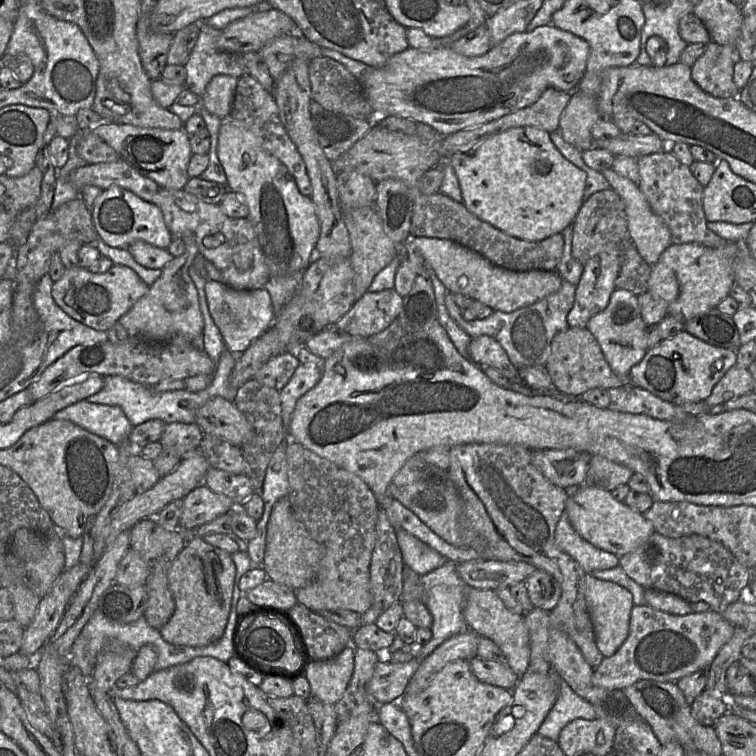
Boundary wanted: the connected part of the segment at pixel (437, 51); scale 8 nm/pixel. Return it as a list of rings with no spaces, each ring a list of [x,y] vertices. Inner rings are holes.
[[[548,24],[531,32],[511,34],[492,46],[487,53],[477,57],[460,55],[444,46],[418,49],[408,47],[391,56],[383,67],[368,67],[359,82],[375,116],[415,120],[432,127],[445,137],[530,106],[546,89],[573,92],[584,75],[588,57],[589,45],[584,39]]]

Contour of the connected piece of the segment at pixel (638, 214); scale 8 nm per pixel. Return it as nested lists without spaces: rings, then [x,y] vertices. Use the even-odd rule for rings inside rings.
[[[612,168],[602,170],[600,173],[608,181],[610,188],[619,195],[624,204],[629,240],[633,243],[643,260],[650,266],[654,265],[661,253],[672,244],[668,227],[659,216],[653,213],[637,184],[619,176]]]

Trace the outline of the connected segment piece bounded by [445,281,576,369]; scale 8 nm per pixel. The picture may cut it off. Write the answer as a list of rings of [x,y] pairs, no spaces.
[[[562,281],[561,287],[556,293],[553,293],[531,305],[522,307],[516,311],[505,313],[494,311],[485,319],[476,319],[467,321],[463,318],[463,311],[455,303],[452,293],[445,296],[445,306],[451,318],[471,337],[489,336],[495,339],[507,353],[511,363],[518,369],[525,366],[545,365],[550,355],[551,343],[553,337],[561,331],[565,331],[568,327],[567,315],[572,309],[574,302],[576,286],[567,281]]]

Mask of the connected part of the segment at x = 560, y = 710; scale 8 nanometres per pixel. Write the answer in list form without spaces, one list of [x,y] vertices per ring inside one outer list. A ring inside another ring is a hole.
[[[561,679],[557,699],[538,729],[538,733],[557,741],[561,730],[572,720],[597,718],[593,705],[579,696]]]

